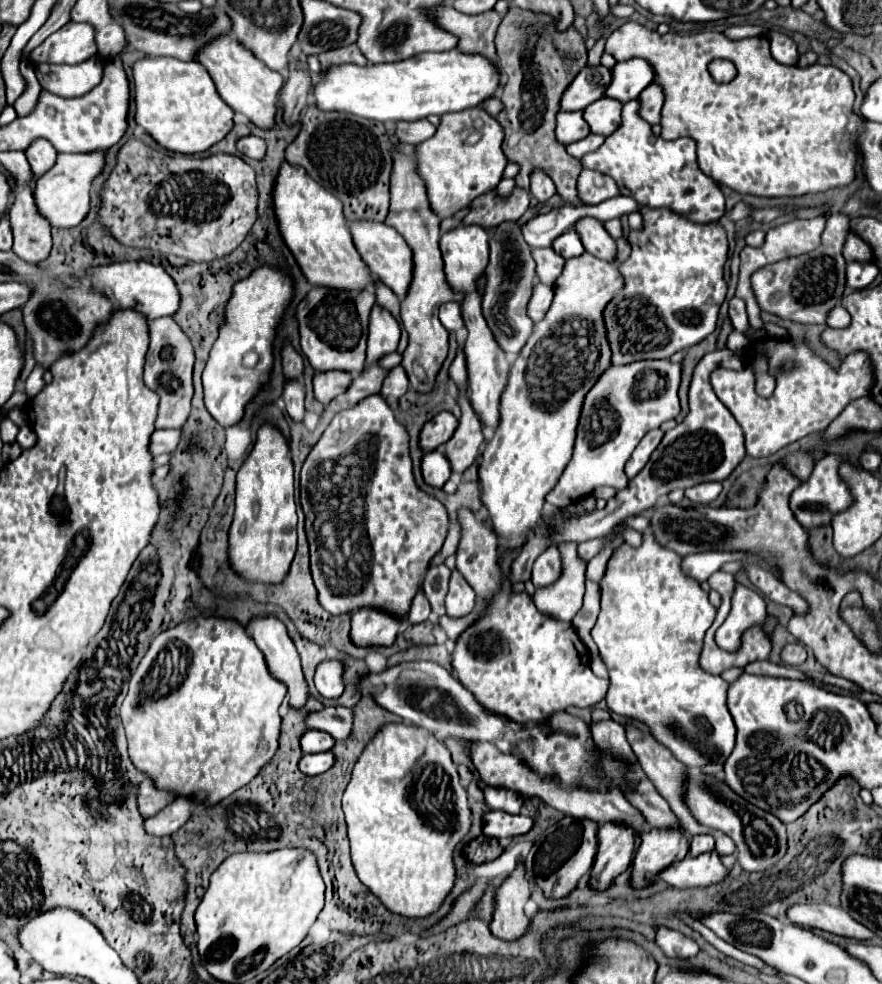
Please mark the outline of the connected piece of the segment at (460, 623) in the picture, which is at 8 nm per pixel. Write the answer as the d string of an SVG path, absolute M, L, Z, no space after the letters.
M444 614L444 616L440 618L440 624L442 624L442 628L446 630L446 634L448 634L452 640L456 640L456 636L466 628L466 624L474 622L474 618L476 618L476 616L472 616L472 614L464 616L464 618L452 618L452 616Z

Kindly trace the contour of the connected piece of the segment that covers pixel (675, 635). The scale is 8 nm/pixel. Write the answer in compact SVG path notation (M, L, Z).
M650 532L640 548L620 546L600 582L602 610L592 638L610 674L608 708L648 724L652 736L680 762L700 768L710 762L724 764L734 750L736 728L726 708L728 682L706 674L698 664L702 638L716 608L700 584L684 576L680 560L682 556L662 548Z

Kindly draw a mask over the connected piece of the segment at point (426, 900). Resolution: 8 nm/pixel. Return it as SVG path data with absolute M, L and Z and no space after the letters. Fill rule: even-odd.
M384 724L354 764L352 778L344 792L342 810L348 824L352 864L364 886L368 886L388 910L402 916L420 918L438 910L454 886L456 870L452 852L470 828L466 788L460 784L450 750L420 726Z

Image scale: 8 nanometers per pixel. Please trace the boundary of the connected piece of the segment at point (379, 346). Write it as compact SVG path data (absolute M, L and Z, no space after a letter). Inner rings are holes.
M374 304L368 326L368 356L366 364L374 364L380 356L394 352L400 342L400 322L380 304Z

